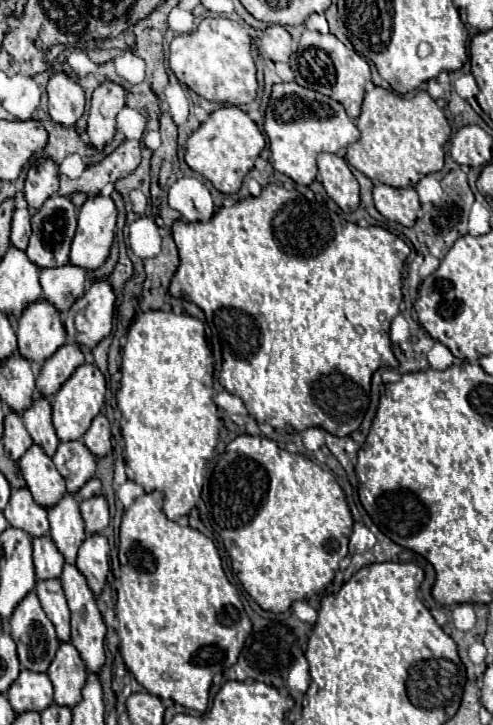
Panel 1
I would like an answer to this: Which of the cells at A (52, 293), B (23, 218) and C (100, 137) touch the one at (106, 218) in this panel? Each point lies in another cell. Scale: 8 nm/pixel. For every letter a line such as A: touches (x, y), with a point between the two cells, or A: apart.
A: touches (79, 265)
B: apart
C: apart

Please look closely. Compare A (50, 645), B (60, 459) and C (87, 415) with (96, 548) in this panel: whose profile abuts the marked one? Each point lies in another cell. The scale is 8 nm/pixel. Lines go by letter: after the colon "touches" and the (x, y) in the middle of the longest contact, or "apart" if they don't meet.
A: apart
B: apart
C: apart

